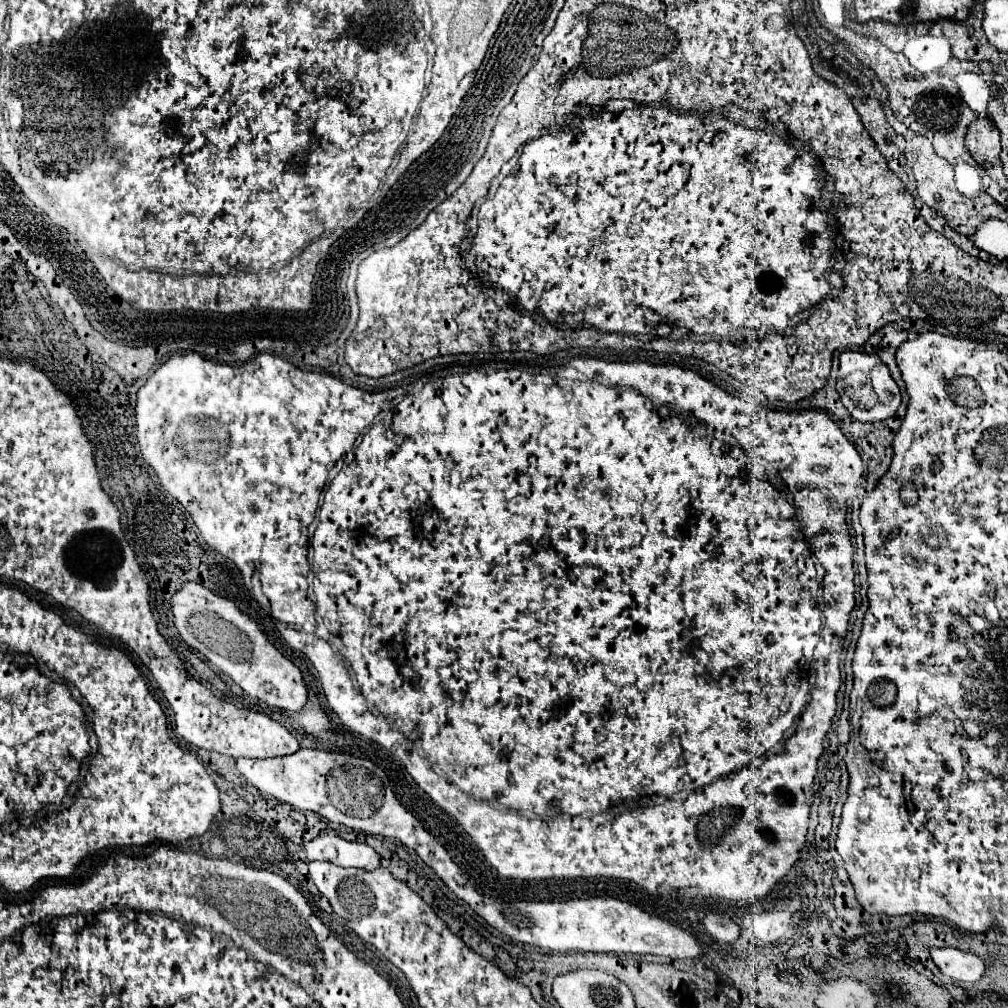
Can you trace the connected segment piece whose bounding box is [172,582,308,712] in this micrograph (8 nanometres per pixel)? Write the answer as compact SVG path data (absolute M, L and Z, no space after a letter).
M188 582L182 590L176 592L172 600L172 612L176 616L180 638L190 648L204 654L218 672L230 676L248 696L290 712L304 708L308 700L308 688L304 684L300 668L292 660L282 656L258 628L258 624L232 600L214 594L198 582Z

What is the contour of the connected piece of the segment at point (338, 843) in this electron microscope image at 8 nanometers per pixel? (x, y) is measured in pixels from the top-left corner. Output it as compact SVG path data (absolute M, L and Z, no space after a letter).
M326 834L306 842L308 860L326 860L342 868L376 870L380 868L380 856L374 848L360 842L348 842L340 836Z

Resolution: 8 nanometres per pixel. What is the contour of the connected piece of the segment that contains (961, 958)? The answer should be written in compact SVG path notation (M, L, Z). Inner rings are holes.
M934 948L932 960L942 974L960 982L976 982L984 974L984 962L976 954L958 948Z

